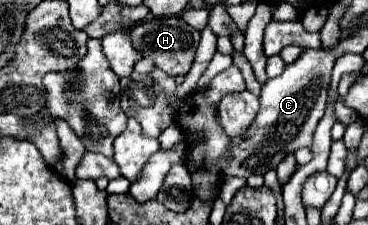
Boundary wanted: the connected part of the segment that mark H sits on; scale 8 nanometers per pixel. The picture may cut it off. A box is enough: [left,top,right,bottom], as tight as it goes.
[131,17,199,77]

